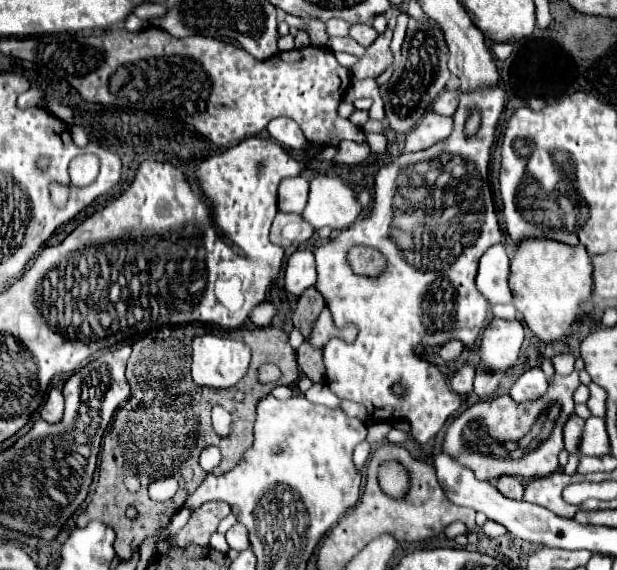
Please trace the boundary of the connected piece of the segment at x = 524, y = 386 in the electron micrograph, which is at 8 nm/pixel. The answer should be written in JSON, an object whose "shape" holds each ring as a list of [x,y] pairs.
{"shape":[[[540,366],[526,370],[510,390],[514,402],[532,402],[546,394],[546,376]]]}

